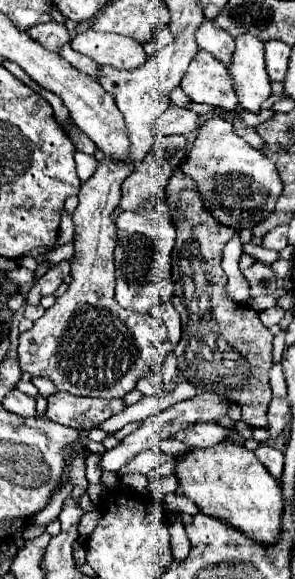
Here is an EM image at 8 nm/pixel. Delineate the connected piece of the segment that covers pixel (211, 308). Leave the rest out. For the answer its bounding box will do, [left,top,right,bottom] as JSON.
[166,162,274,428]

